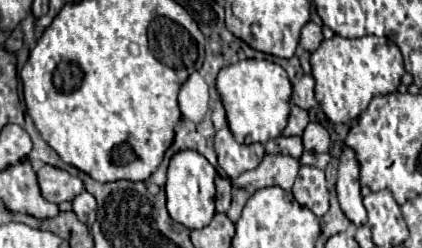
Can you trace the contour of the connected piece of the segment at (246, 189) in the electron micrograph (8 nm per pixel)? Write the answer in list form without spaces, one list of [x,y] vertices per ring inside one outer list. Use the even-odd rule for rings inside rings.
[[[264,155],[262,163],[256,169],[246,171],[232,181],[232,205],[226,215],[236,223],[246,201],[252,197],[254,191],[262,187],[278,185],[282,189],[292,189],[298,169],[300,161],[290,155]]]

